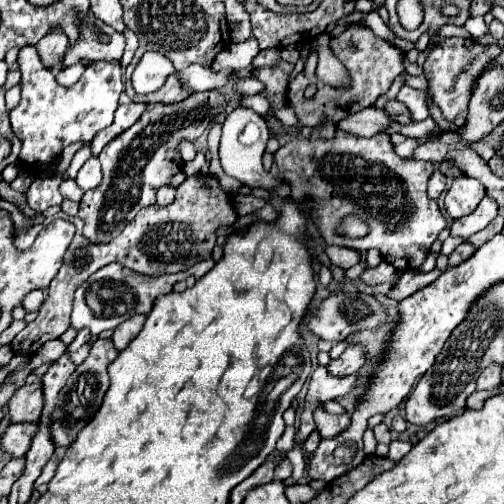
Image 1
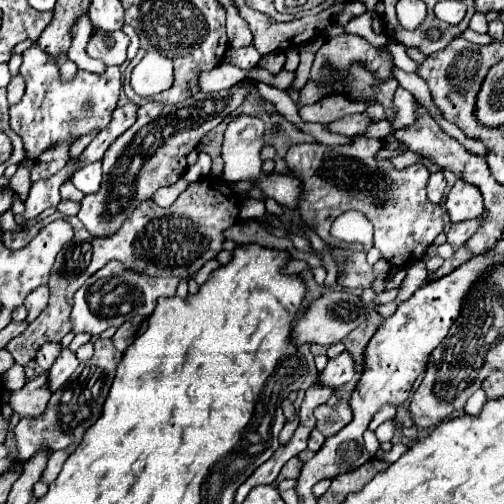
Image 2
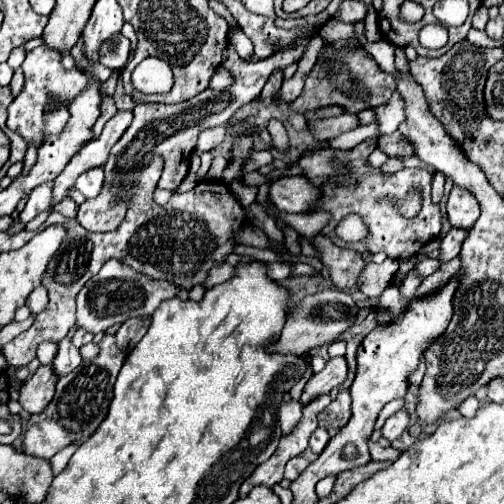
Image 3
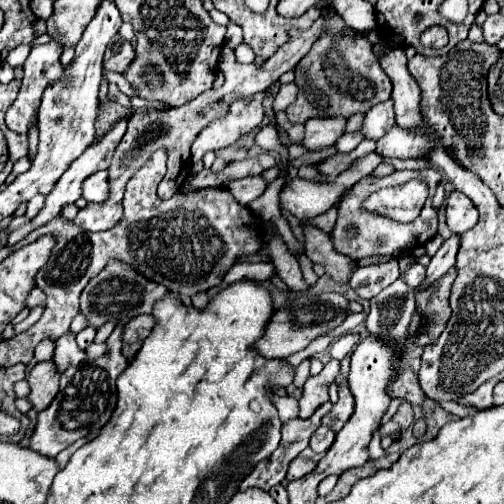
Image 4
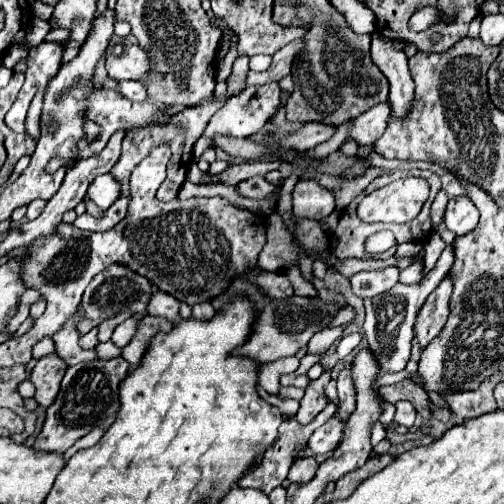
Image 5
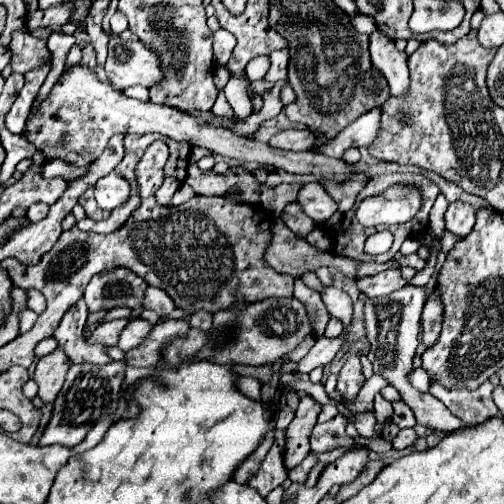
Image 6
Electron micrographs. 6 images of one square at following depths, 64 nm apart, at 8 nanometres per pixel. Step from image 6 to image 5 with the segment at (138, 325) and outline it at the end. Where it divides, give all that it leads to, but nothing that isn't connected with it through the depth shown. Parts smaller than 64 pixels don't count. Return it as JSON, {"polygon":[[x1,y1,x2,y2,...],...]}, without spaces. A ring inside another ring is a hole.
{"polygon":[[128,318,126,322,122,322,114,334,112,334,112,342,122,348,124,344,128,344,128,340,132,338,132,332,136,332,136,324,138,324,138,318]]}

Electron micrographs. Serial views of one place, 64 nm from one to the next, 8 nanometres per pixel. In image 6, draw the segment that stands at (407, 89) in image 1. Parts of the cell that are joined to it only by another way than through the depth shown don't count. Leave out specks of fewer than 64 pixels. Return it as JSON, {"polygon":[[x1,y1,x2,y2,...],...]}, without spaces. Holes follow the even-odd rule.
{"polygon":[[372,108,370,112,366,112,364,116,360,116,358,120,354,120,352,124,348,124,348,128,344,128,324,150,322,154,332,156,332,158,342,158,346,148,358,146,358,148,368,148,374,138,378,136,380,130,380,118,382,118,382,108]]}

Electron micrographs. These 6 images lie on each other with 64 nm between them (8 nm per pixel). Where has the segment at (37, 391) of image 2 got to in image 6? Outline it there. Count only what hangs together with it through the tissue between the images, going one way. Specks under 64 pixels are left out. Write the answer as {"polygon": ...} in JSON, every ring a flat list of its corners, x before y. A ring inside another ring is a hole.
{"polygon":[[56,348,52,354,38,360,34,370,34,382,38,384,38,398,44,404,52,404,64,384,64,376,70,368,70,360]]}

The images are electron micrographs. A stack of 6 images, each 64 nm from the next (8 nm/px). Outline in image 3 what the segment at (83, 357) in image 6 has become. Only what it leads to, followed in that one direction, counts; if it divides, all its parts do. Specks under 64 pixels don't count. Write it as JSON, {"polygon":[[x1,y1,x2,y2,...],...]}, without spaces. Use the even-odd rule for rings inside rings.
{"polygon":[[64,338,58,346,60,346,60,350,58,350,52,366,54,366,54,374,56,374,58,378,64,378,64,376,70,374,82,360,80,360,80,354,78,354,78,348,74,348,68,338]]}

